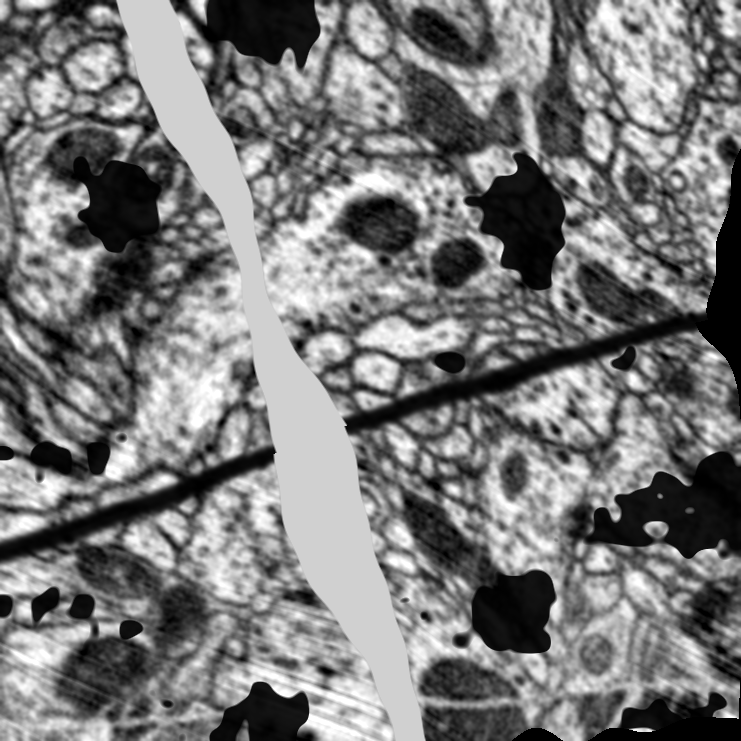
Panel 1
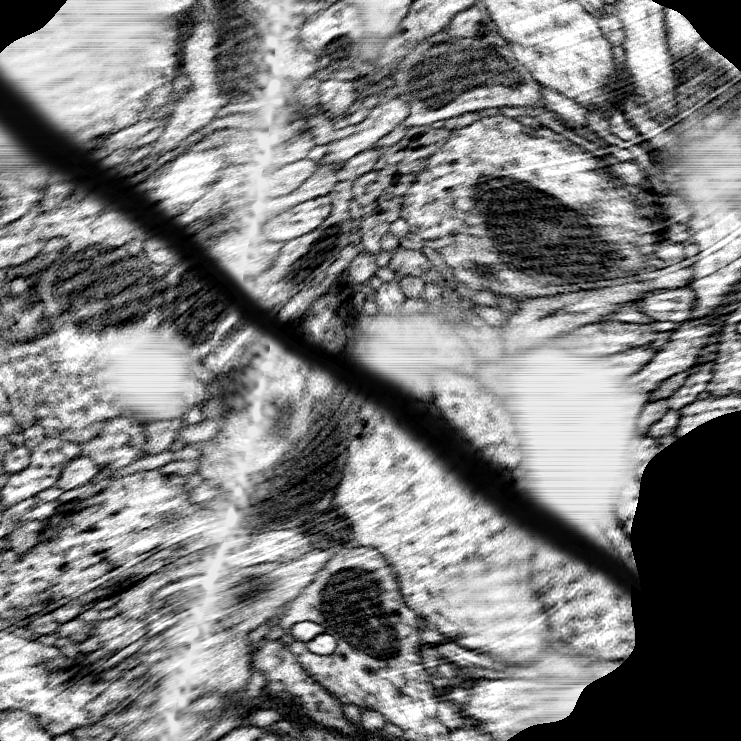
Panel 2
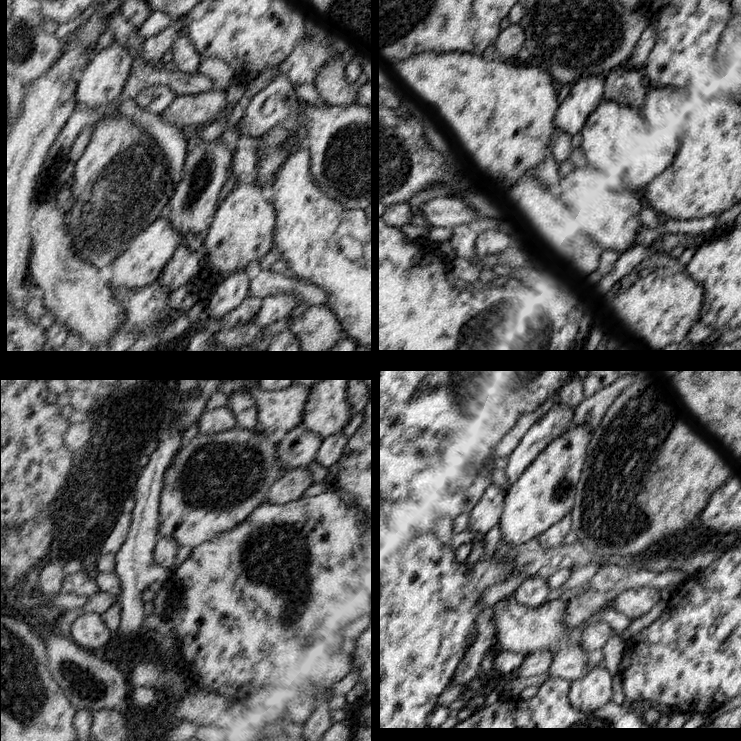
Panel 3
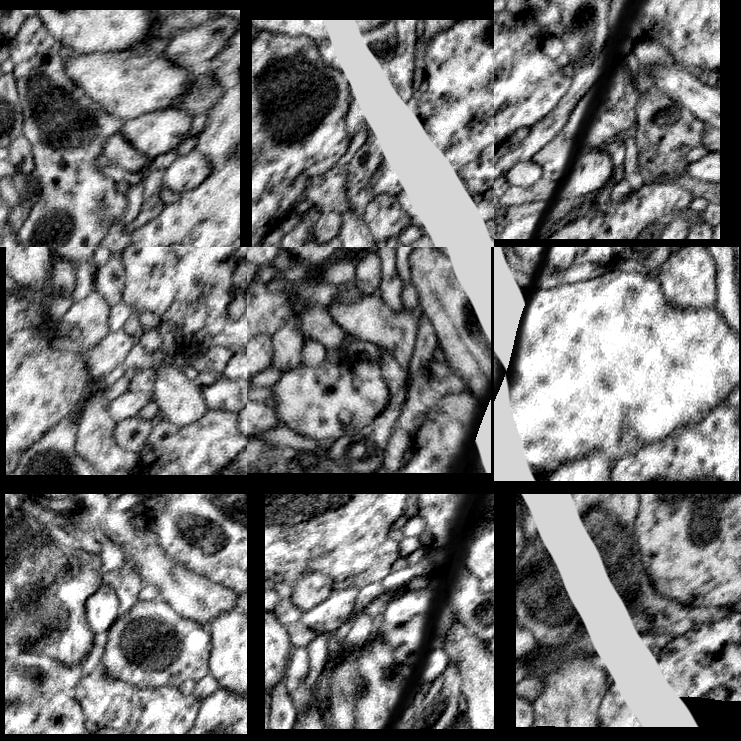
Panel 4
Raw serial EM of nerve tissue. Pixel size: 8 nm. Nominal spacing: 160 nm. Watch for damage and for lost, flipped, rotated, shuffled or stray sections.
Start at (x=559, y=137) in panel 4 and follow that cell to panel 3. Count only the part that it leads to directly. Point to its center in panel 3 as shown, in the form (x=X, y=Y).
(x=583, y=100)

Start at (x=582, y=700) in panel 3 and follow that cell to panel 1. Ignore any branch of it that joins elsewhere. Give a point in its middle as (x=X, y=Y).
(x=656, y=149)

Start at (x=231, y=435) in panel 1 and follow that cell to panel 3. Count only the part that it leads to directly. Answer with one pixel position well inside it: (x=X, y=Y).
(x=318, y=330)

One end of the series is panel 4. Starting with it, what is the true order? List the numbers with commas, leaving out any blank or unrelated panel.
4, 2, 1, 3

